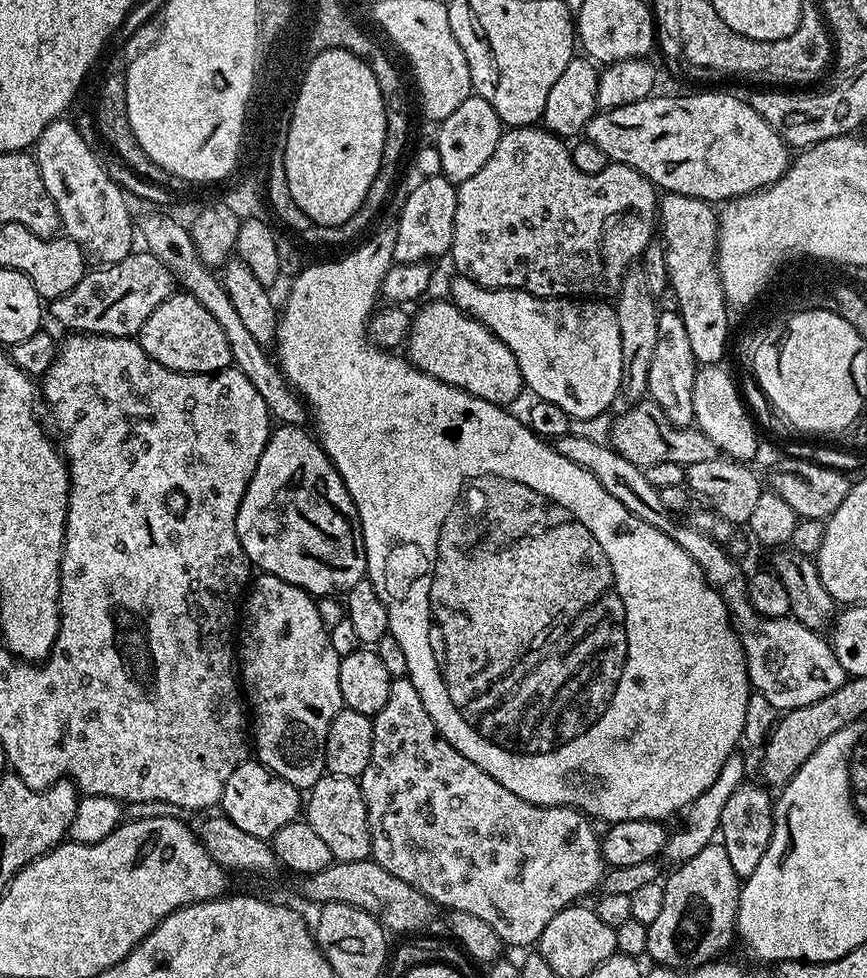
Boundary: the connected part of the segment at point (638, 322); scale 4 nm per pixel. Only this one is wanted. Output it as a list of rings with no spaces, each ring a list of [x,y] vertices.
[[[633,266],[624,271],[622,286],[616,291],[614,307],[618,318],[618,330],[622,334],[622,382],[623,399],[635,402],[648,396],[650,362],[654,359],[654,346],[658,343],[658,318],[661,309],[656,308],[657,297],[650,294],[643,267]]]

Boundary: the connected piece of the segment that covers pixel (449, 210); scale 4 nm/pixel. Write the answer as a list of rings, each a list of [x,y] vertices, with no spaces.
[[[442,174],[425,176],[417,181],[400,208],[400,221],[394,225],[396,241],[392,259],[397,264],[432,262],[435,256],[447,257],[452,246],[454,210],[458,206],[457,185]]]

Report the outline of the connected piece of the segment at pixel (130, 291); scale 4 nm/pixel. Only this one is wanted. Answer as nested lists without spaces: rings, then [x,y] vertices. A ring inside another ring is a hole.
[[[133,250],[122,262],[96,266],[85,271],[84,277],[66,294],[51,301],[50,316],[72,334],[90,336],[135,337],[142,322],[167,296],[173,295],[174,277],[153,252]],[[173,284],[173,288],[172,288]]]

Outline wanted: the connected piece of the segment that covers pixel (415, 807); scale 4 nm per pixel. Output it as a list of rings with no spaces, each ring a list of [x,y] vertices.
[[[407,678],[393,679],[390,686],[390,698],[386,698],[386,706],[378,710],[378,714],[372,717],[374,726],[374,750],[370,750],[370,766],[366,766],[364,773],[358,777],[362,798],[366,802],[366,814],[368,815],[368,825],[370,826],[370,838],[372,839],[371,859],[378,862],[394,878],[402,878],[402,882],[410,882],[414,890],[426,894],[432,900],[433,905],[444,907],[444,910],[453,912],[465,912],[475,914],[477,918],[482,918],[482,922],[487,922],[494,929],[494,934],[503,940],[505,945],[512,944],[532,944],[535,945],[540,939],[542,930],[546,930],[546,922],[554,918],[564,908],[571,908],[588,891],[599,889],[600,881],[604,879],[606,865],[604,857],[600,855],[600,840],[598,832],[592,829],[593,821],[576,808],[547,808],[526,802],[518,798],[518,794],[510,794],[506,786],[498,786],[486,770],[478,770],[470,758],[458,754],[450,742],[442,736],[434,726],[434,718],[426,714],[426,706],[422,706],[422,698],[418,690],[414,690],[414,682]]]

